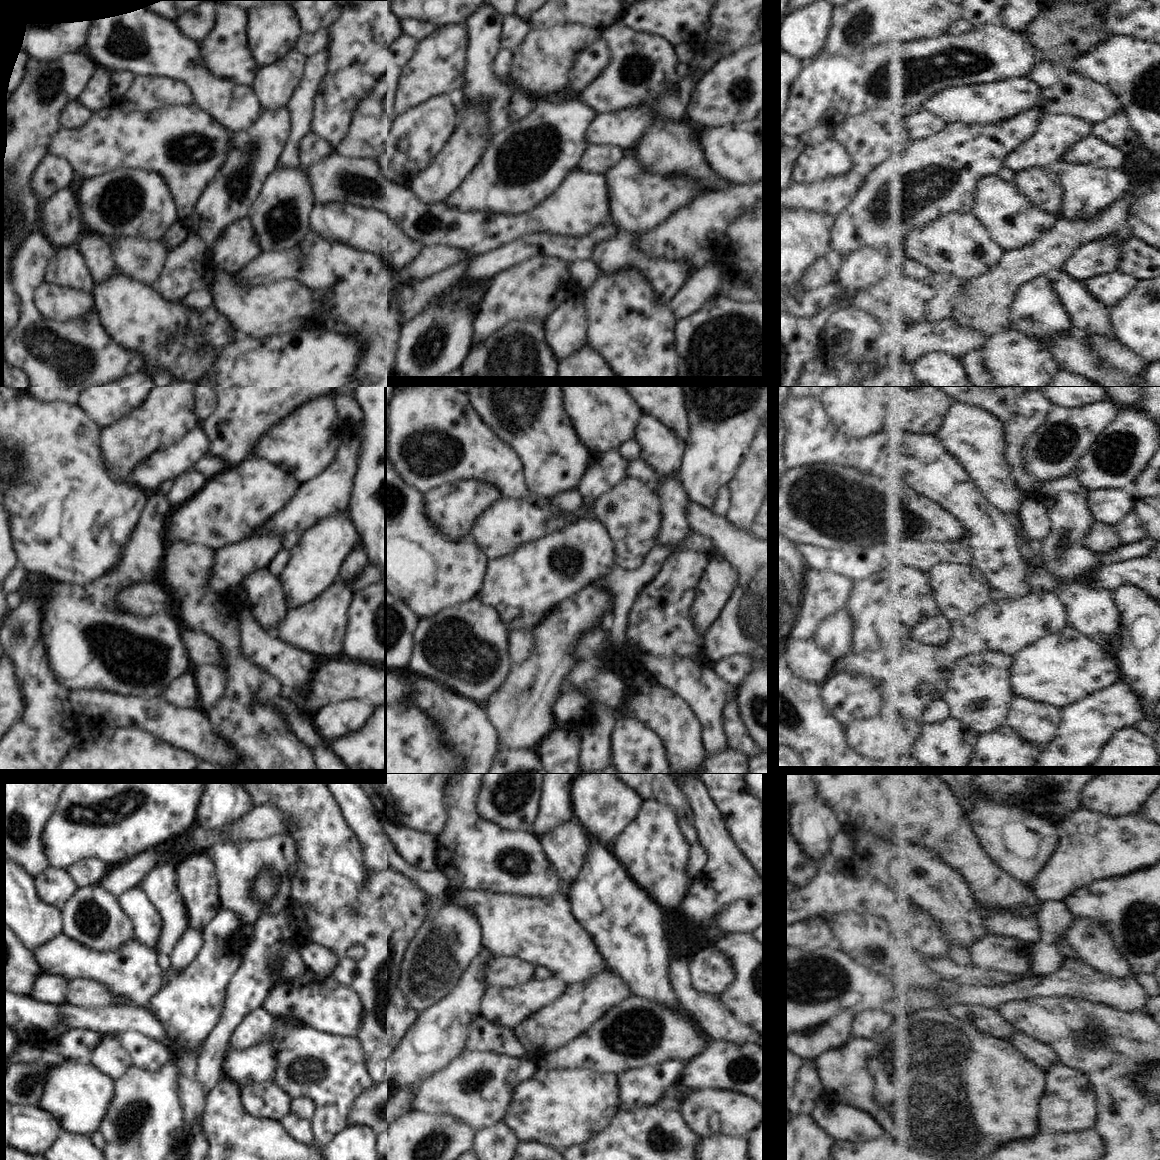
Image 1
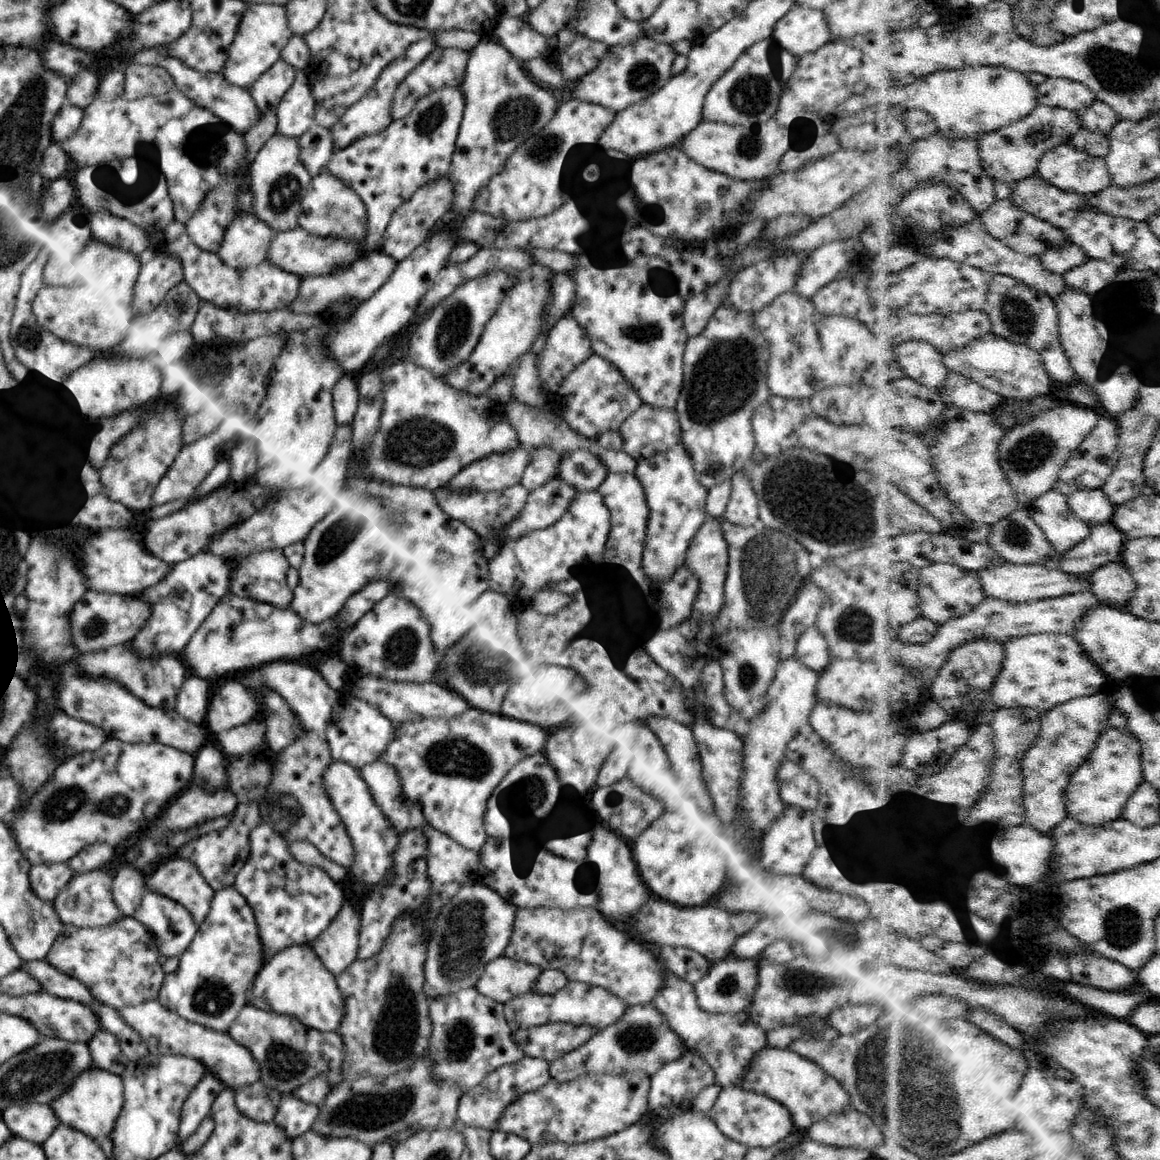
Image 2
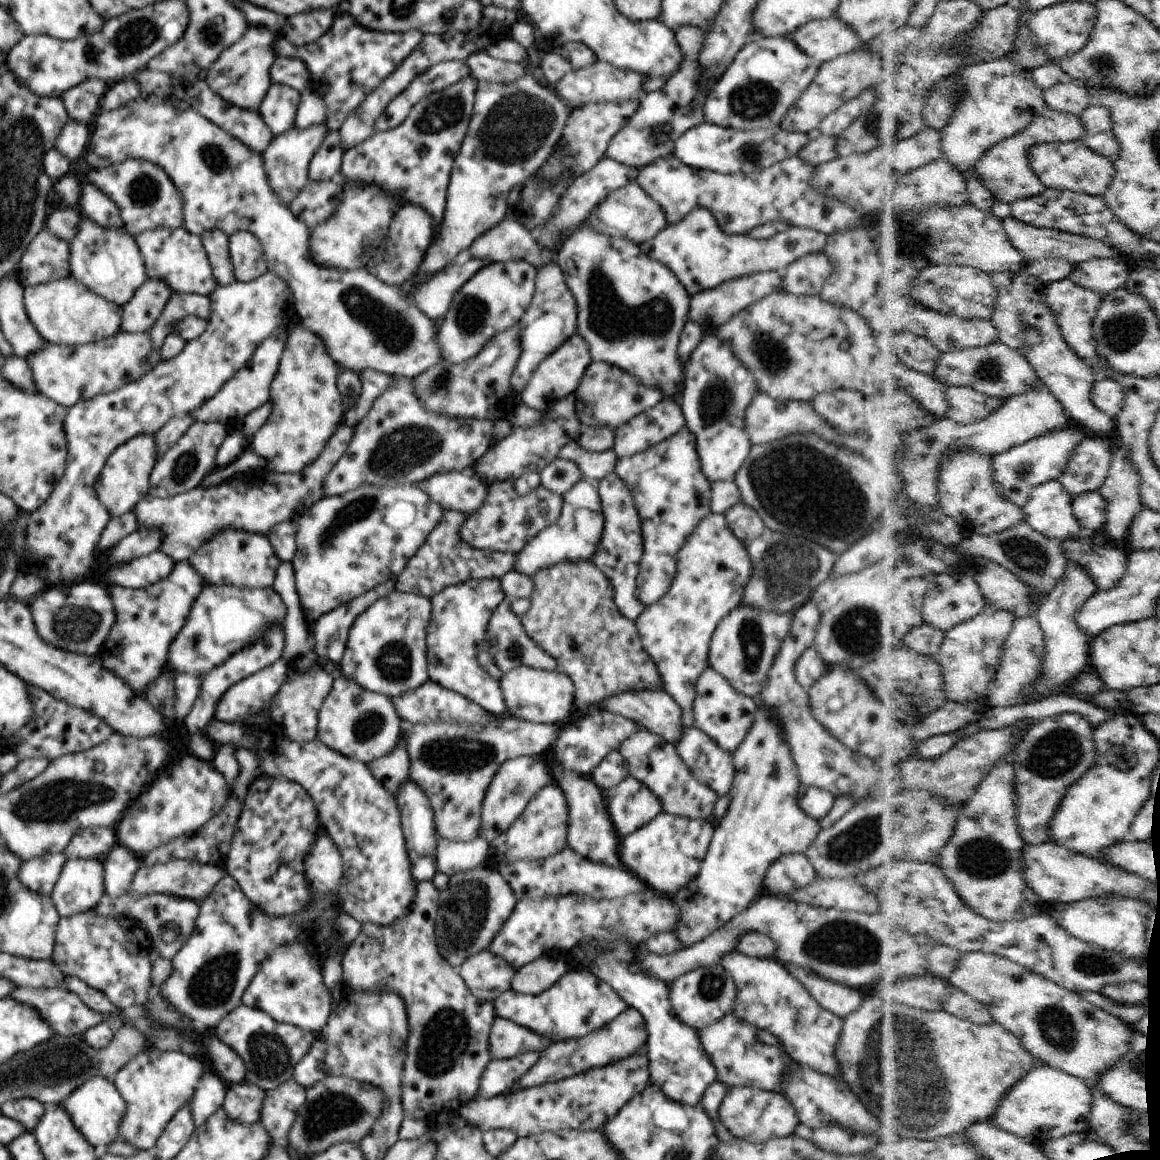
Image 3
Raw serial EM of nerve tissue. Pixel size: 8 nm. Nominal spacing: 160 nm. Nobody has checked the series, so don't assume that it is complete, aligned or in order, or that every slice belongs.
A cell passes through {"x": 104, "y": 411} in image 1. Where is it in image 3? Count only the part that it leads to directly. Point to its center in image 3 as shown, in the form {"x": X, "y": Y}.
{"x": 67, "y": 374}

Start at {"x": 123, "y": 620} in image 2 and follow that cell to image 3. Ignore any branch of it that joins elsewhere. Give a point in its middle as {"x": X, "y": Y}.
{"x": 78, "y": 617}

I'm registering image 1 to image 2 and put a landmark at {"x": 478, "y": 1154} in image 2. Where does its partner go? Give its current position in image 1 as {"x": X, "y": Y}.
{"x": 460, "y": 1149}

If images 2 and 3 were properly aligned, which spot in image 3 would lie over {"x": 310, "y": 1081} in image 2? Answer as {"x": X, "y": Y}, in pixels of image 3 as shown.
{"x": 304, "y": 1076}

